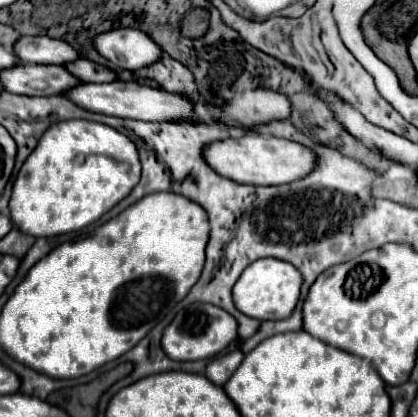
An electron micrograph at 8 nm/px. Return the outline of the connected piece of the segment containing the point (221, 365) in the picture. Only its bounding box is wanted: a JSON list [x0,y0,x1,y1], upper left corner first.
[204,350,244,386]

